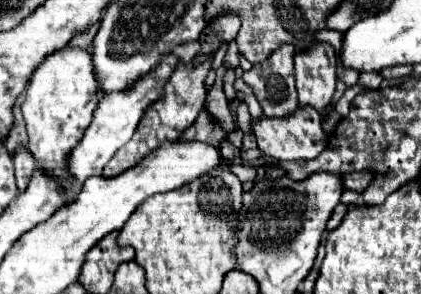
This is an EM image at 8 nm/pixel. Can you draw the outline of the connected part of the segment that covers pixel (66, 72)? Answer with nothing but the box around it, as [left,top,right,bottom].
[21,50,99,204]

